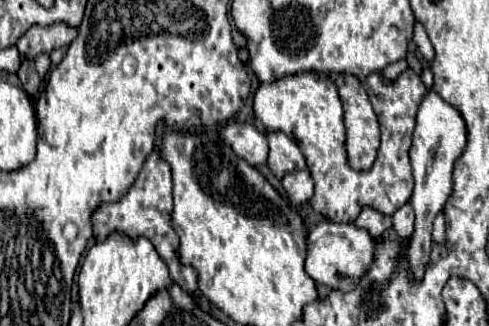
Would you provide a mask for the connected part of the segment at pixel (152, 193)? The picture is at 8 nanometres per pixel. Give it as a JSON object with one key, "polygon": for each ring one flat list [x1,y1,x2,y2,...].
{"polygon":[[152,151,148,155,138,179,130,187,130,191,120,201,104,203,102,207,98,207,98,211,92,217,94,235,96,235,96,239,106,239,106,235,110,235,110,231,126,231,126,235,134,235,134,239,138,235,150,239,154,243,158,255,162,257,162,261,168,265,172,281,178,283,186,293,200,297,200,289,194,283,194,269,186,267,186,265,182,265,178,261,178,255,176,255,178,237,176,237,176,233,172,229,170,215,172,215,170,167,168,167,168,163,162,163,162,159,158,159,158,151]]}

